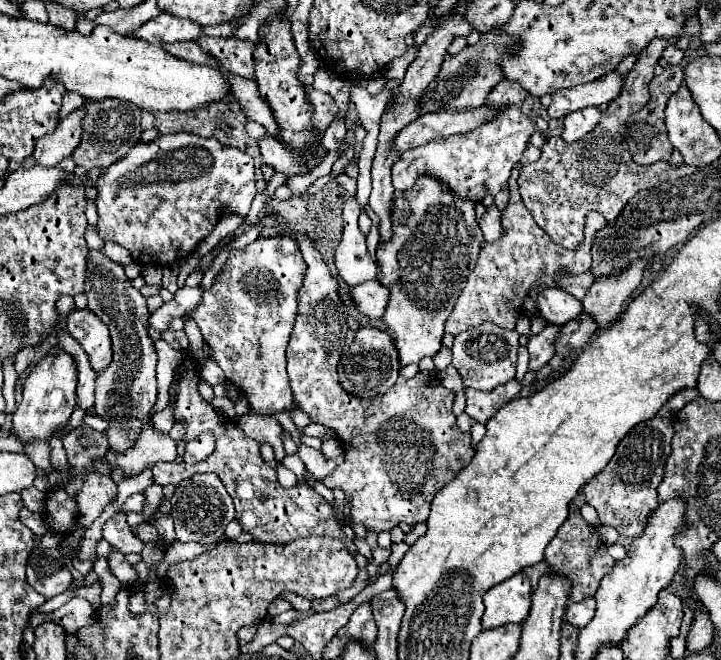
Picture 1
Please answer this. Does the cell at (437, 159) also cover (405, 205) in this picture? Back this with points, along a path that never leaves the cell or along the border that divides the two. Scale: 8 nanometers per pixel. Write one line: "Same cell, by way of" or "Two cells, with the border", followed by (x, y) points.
Two cells, with the border (395, 195), (400, 195), (402, 192), (413, 188), (419, 177), (429, 176), (440, 181), (441, 185), (446, 185), (457, 199), (474, 202)

